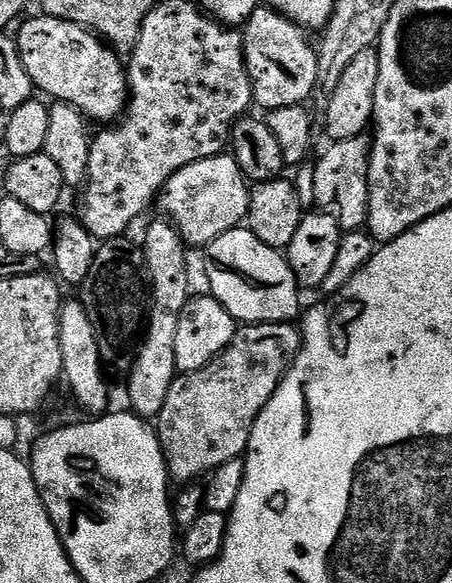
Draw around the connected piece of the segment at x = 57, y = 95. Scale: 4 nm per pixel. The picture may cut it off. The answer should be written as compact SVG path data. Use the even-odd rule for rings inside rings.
M37 16L31 21L23 20L16 32L20 59L35 90L39 94L47 93L42 94L47 98L54 97L50 99L55 102L76 107L91 122L117 122L128 105L128 73L123 62L122 65L118 62L119 54L83 25Z

